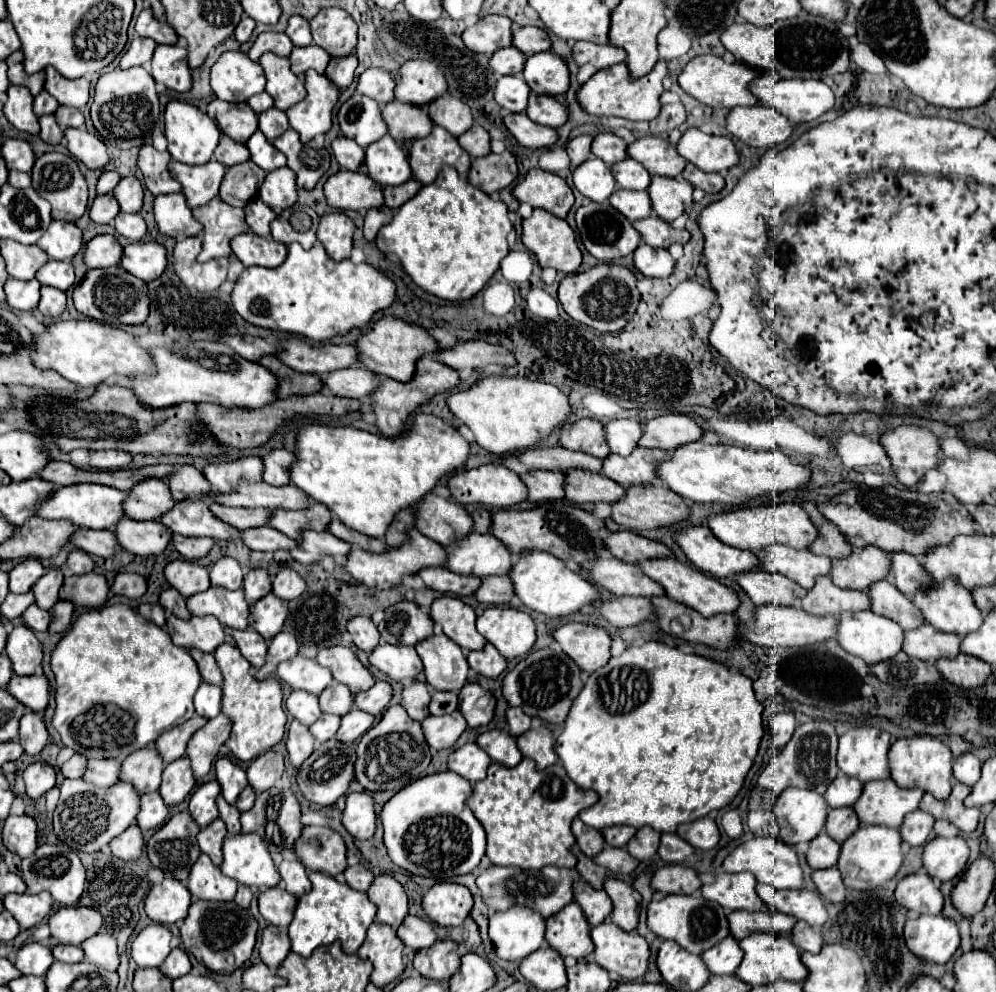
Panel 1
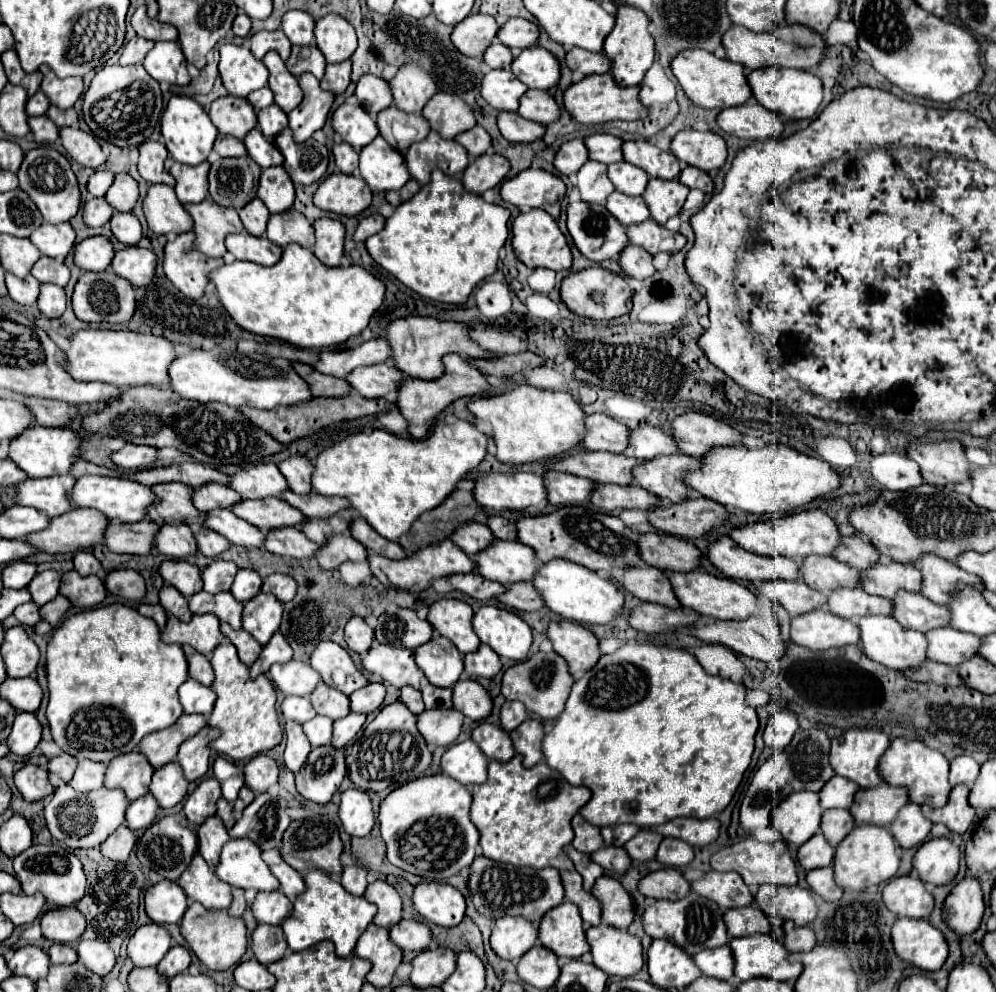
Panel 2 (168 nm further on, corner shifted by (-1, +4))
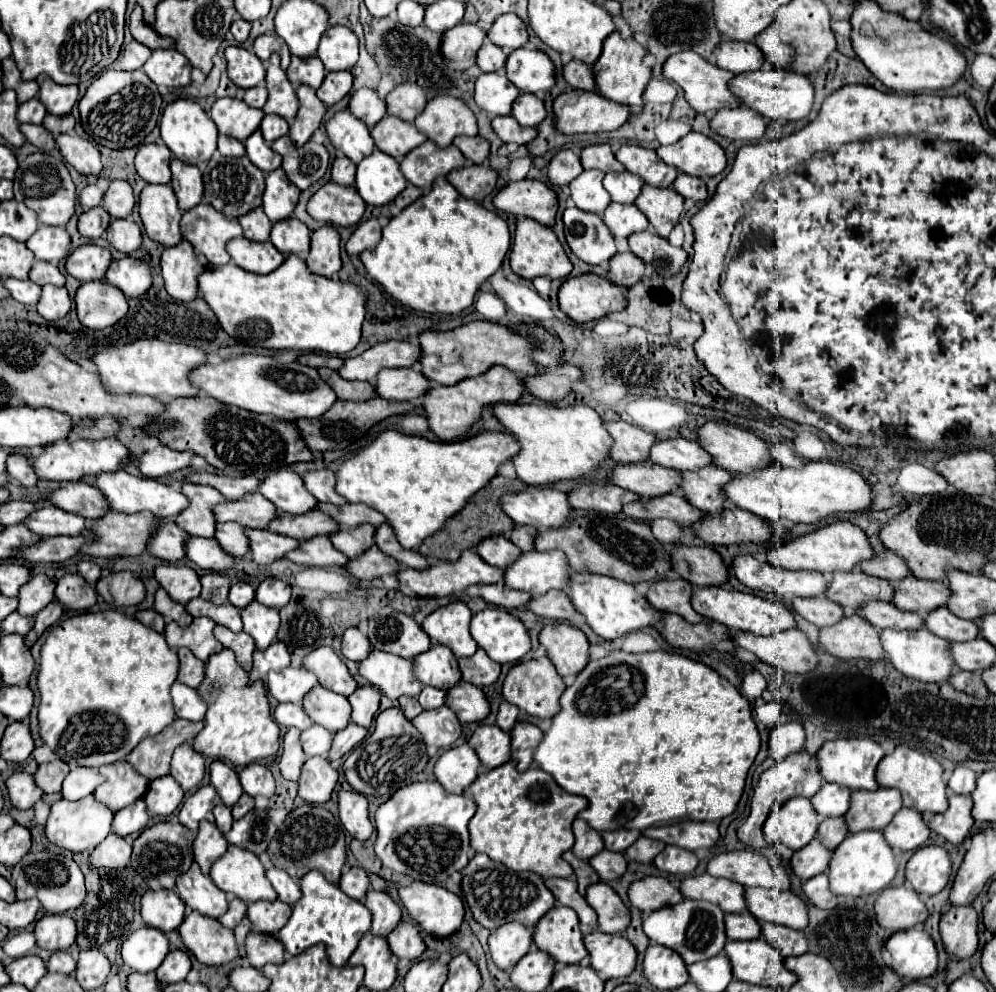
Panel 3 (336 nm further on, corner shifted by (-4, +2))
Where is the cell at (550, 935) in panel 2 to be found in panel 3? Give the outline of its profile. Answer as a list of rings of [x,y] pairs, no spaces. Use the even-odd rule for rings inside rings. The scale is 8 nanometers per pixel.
[[[555,905],[533,929],[533,943],[539,951],[545,951],[555,961],[571,965],[579,963],[587,949],[583,947],[583,935],[573,909]]]

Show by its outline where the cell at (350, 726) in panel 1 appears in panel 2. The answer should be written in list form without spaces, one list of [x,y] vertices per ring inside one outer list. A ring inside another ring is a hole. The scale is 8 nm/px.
[[[348,713],[346,717],[342,719],[336,719],[334,721],[334,737],[332,737],[332,745],[334,747],[344,747],[348,741],[352,741],[358,731],[362,729],[366,721],[366,715],[364,713]]]

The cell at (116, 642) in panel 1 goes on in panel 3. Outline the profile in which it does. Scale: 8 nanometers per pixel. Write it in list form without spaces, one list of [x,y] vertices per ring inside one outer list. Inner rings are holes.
[[[113,609],[69,617],[49,631],[41,647],[37,673],[37,687],[41,695],[39,737],[65,763],[101,767],[123,761],[141,739],[157,735],[175,719],[169,685],[177,679],[177,669],[177,653],[167,647],[165,637],[137,623],[133,617]]]

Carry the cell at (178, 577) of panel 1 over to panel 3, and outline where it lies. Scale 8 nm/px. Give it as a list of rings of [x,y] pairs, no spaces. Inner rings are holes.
[[[159,565],[155,567],[155,579],[169,597],[181,605],[187,605],[201,593],[199,577],[187,565]]]

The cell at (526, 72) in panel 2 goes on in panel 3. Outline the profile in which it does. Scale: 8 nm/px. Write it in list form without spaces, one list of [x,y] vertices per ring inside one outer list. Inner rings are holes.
[[[519,47],[509,53],[507,77],[521,93],[543,95],[555,85],[555,67],[551,59],[537,49]]]

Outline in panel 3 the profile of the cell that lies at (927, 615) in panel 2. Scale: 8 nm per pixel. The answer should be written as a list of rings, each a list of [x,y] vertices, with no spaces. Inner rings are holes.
[[[947,607],[935,609],[933,613],[929,613],[925,619],[925,627],[931,633],[935,633],[951,643],[953,641],[969,641],[969,639],[979,637],[979,625],[975,621],[961,619],[961,617],[953,615]]]

